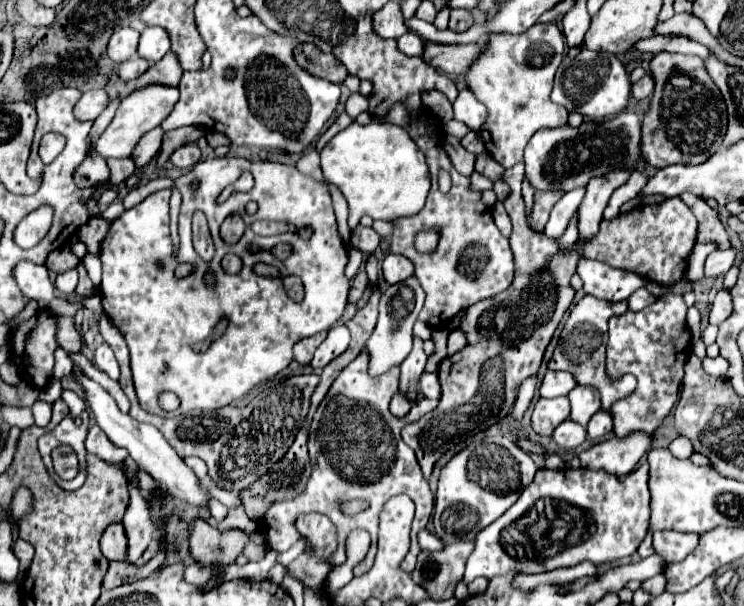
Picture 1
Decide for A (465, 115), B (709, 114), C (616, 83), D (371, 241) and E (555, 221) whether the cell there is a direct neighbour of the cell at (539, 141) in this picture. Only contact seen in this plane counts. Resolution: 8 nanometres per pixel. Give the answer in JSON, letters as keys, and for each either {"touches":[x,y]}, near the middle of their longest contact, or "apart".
{"A":"apart","B":{"touches":[642,151]},"C":{"touches":[593,118]},"D":"apart","E":{"touches":[573,189]}}

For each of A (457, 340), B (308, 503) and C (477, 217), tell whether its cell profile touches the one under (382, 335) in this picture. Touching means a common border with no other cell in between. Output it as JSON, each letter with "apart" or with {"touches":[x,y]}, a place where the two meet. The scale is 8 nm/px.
{"A":"apart","B":{"touches":[379,375]},"C":{"touches":[424,293]}}

